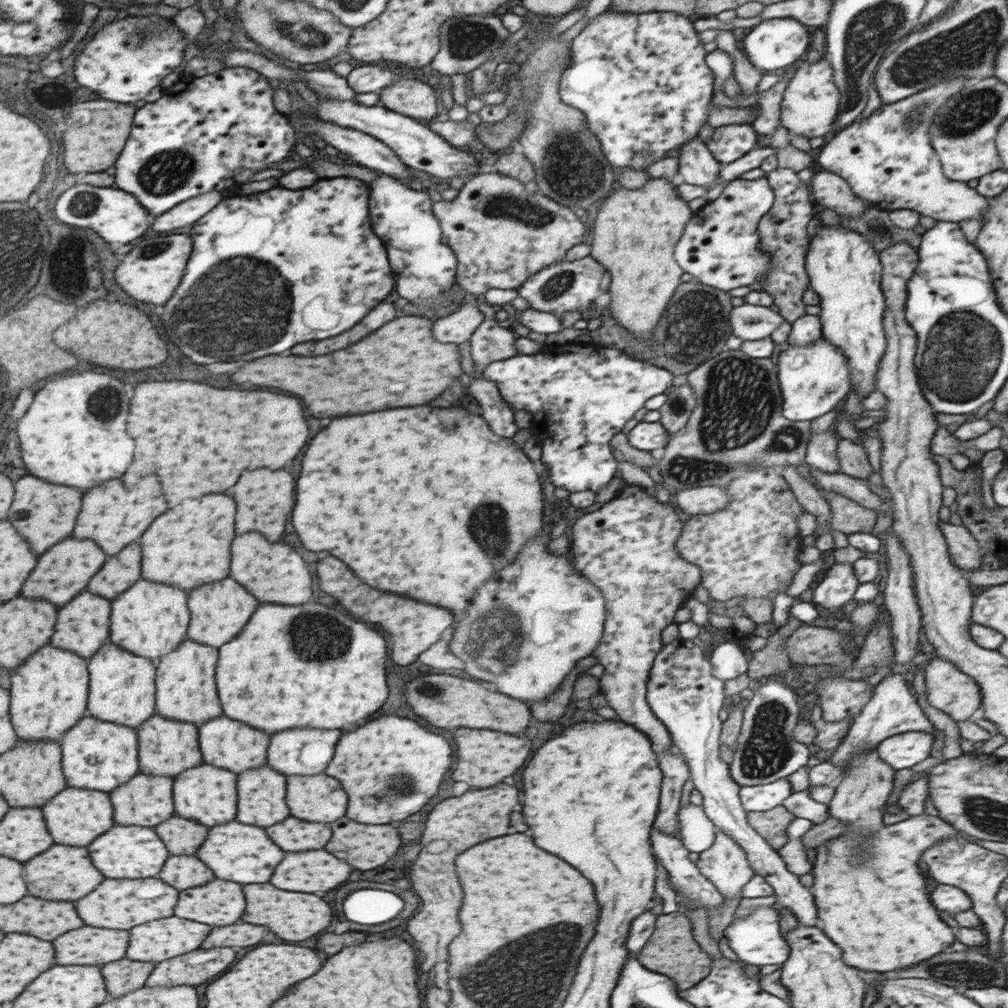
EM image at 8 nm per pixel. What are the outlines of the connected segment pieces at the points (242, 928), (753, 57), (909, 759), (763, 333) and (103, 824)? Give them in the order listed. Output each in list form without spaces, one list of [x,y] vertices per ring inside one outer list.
[[[246,922],[214,926],[201,947],[204,949],[230,946],[246,948],[246,946],[260,944],[268,934],[270,934],[270,930],[266,926],[254,926],[254,924],[246,924]]]
[[[786,17],[763,20],[753,27],[739,45],[748,58],[748,62],[766,74],[781,73],[790,65],[801,62],[807,51],[810,50],[811,44],[812,38],[808,33],[808,27],[795,18]]]
[[[924,731],[903,732],[882,740],[877,751],[881,759],[895,771],[912,768],[914,764],[928,758],[934,739],[933,734]]]
[[[746,304],[734,307],[729,314],[731,330],[734,336],[745,340],[756,340],[770,337],[784,322],[779,312],[772,311],[768,306]]]
[[[67,785],[65,790],[41,809],[53,839],[58,840],[58,844],[67,844],[68,846],[88,847],[93,840],[110,831],[116,822],[112,797],[108,792],[101,790],[72,788]]]

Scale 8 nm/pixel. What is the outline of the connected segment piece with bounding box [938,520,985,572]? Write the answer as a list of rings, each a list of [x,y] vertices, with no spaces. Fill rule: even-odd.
[[[940,520],[938,526],[948,544],[947,551],[951,561],[956,566],[964,572],[985,567],[984,560],[981,559],[982,552],[980,552],[978,542],[970,535],[964,525],[958,526]]]

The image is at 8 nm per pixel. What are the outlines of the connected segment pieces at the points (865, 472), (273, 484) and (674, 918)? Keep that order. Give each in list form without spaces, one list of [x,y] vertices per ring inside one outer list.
[[[841,439],[837,443],[838,463],[843,474],[864,480],[870,486],[873,467],[868,462],[866,449],[858,442]]]
[[[258,468],[254,472],[246,472],[246,476],[242,476],[242,484],[238,484],[234,492],[226,492],[226,494],[238,500],[238,534],[256,530],[256,532],[262,532],[266,540],[270,542],[280,540],[286,528],[286,520],[292,516],[292,508],[294,508],[294,500],[292,500],[294,476],[292,474],[284,470],[272,472],[268,468]]]
[[[682,912],[661,914],[656,922],[651,938],[646,942],[638,957],[640,964],[652,972],[669,976],[679,991],[692,988],[698,981],[709,975],[712,968],[712,958],[694,940],[692,923]]]

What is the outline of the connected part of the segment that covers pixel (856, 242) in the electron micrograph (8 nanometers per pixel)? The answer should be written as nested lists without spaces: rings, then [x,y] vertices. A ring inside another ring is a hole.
[[[821,223],[821,225],[817,228],[811,230],[810,241],[809,241],[809,249],[807,250],[807,255],[805,258],[805,269],[810,281],[811,289],[814,292],[817,292],[820,295],[820,314],[819,319],[822,323],[823,330],[823,338],[827,341],[830,341],[830,344],[834,344],[835,347],[843,350],[844,356],[847,358],[847,363],[850,367],[850,378],[853,384],[853,388],[851,388],[851,392],[848,394],[848,397],[844,399],[844,402],[839,406],[838,410],[840,412],[841,418],[848,419],[851,423],[858,421],[858,419],[866,418],[868,415],[872,414],[866,411],[864,407],[862,407],[862,400],[868,396],[869,392],[876,391],[875,387],[875,376],[878,368],[878,363],[882,358],[882,355],[886,350],[886,337],[883,329],[883,318],[885,311],[885,298],[881,289],[881,272],[882,272],[881,260],[879,259],[878,251],[870,244],[870,241],[867,241],[860,233],[853,231],[852,229],[837,226],[827,226]]]

